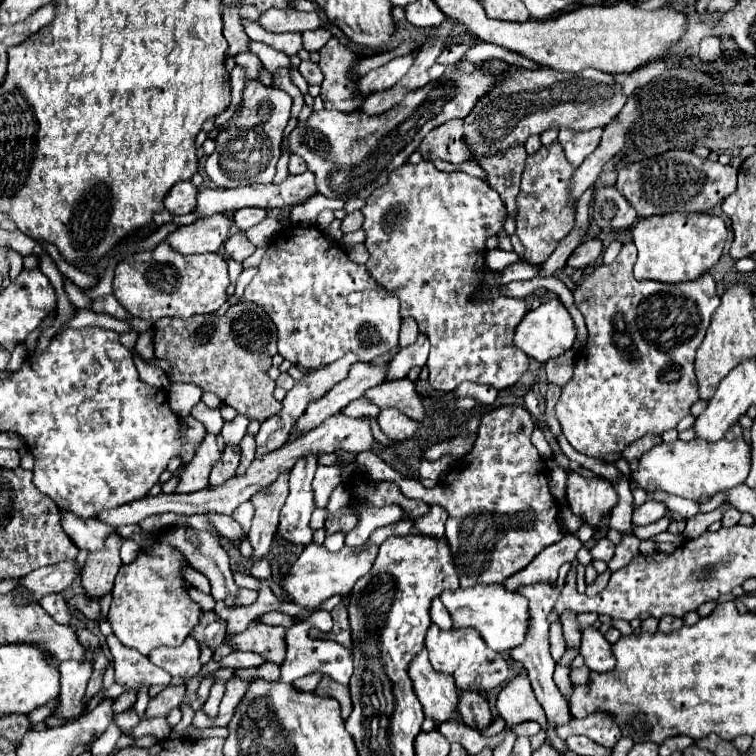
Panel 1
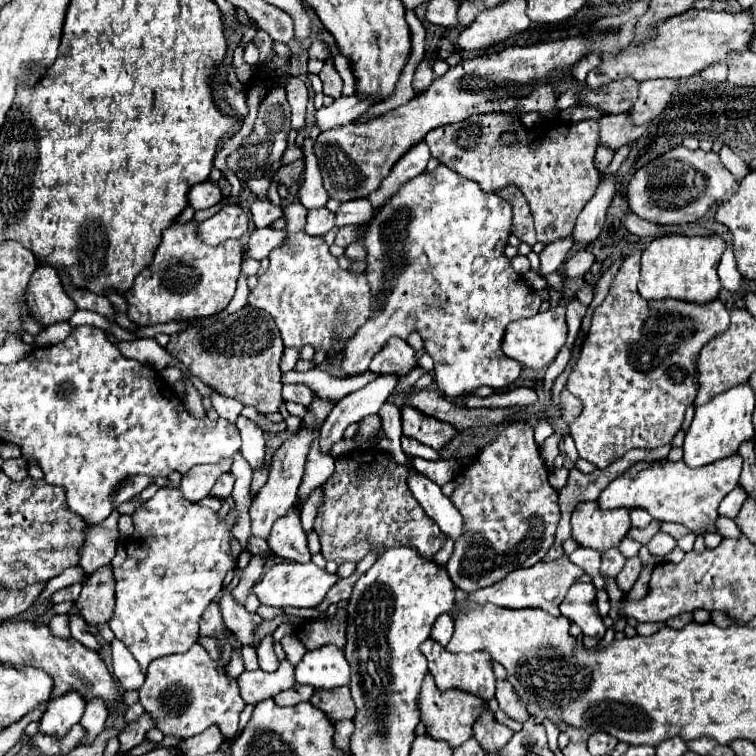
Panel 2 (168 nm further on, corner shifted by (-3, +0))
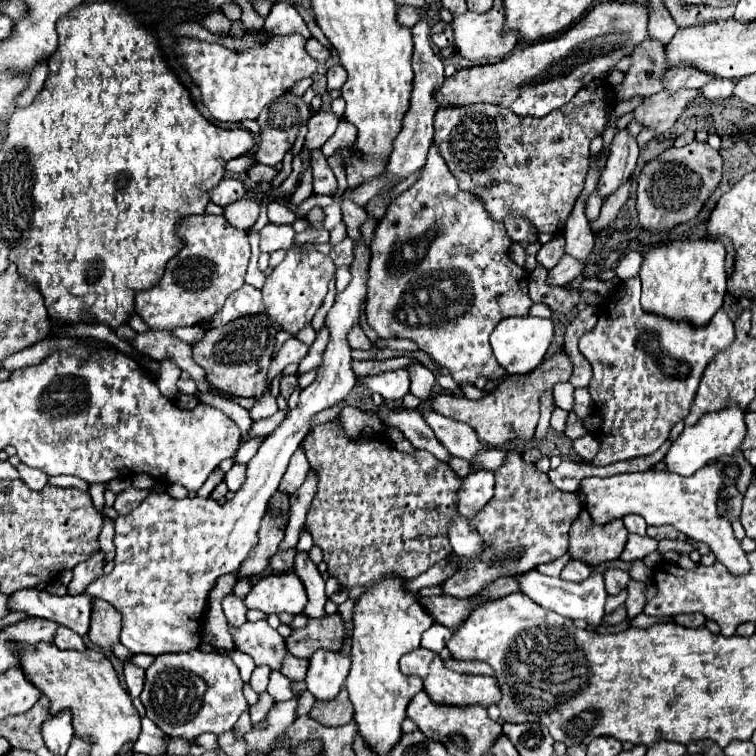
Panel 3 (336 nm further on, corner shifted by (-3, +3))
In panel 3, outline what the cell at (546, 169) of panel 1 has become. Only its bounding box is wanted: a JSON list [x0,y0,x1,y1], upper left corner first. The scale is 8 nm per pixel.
[435,80,615,234]

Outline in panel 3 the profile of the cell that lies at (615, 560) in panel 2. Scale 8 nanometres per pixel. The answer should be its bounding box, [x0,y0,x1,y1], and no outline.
[605,570,629,596]

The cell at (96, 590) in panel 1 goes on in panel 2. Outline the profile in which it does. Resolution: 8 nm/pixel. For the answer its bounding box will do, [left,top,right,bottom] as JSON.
[75,567,115,625]

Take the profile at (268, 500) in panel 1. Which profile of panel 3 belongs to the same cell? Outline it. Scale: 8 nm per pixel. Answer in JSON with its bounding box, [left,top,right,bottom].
[223,594,247,628]

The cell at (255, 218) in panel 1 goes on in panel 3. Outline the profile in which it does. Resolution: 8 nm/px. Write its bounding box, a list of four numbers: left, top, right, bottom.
[267,202,297,224]

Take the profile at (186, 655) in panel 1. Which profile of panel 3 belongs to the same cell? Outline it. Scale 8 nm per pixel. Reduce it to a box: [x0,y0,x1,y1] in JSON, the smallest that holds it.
[141,650,249,742]

